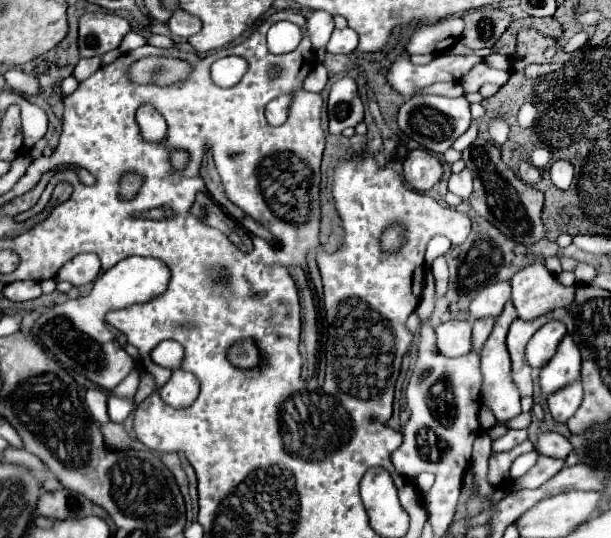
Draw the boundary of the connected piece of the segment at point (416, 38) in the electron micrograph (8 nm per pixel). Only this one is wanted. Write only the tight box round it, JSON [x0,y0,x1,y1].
[408,16,464,54]

